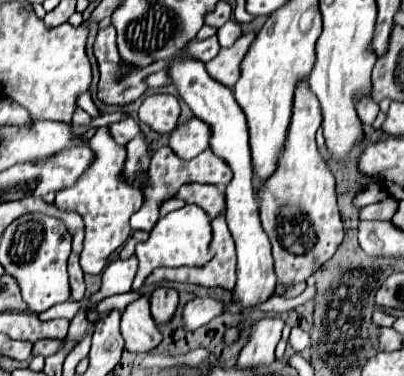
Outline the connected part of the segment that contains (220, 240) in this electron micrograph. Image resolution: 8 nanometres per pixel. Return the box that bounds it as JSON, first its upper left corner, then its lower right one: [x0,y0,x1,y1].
[145,212,235,290]

